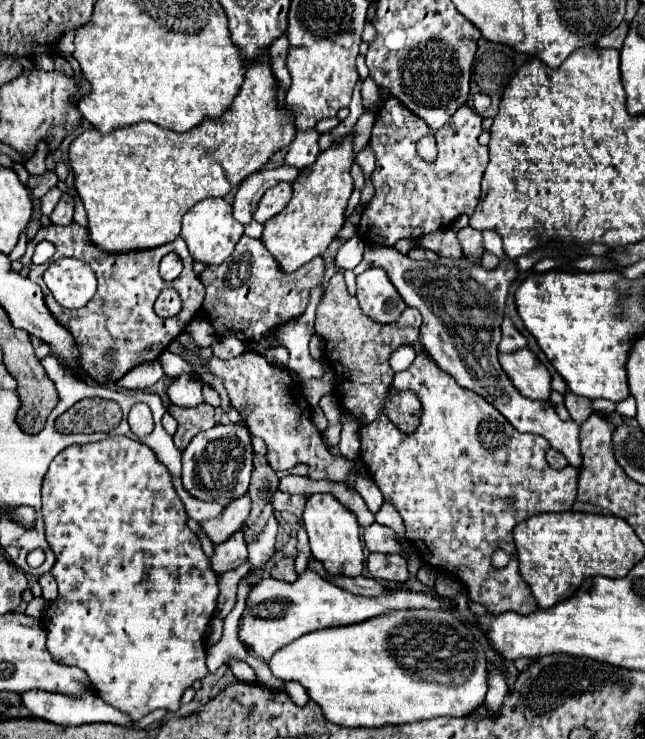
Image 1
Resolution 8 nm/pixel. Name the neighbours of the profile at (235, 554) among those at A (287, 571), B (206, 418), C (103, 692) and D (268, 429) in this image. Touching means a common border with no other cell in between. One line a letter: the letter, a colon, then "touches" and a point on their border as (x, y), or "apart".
A: apart
B: apart
C: touches (212, 567)
D: apart

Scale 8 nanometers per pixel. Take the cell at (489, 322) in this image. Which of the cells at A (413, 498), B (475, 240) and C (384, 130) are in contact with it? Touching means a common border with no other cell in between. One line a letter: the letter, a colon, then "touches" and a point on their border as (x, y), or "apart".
A: touches (485, 399)
B: touches (470, 259)
C: touches (380, 245)

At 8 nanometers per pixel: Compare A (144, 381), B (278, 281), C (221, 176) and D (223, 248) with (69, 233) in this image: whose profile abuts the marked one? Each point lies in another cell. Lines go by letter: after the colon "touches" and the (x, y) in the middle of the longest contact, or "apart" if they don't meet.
A: touches (136, 366)
B: touches (204, 294)
C: touches (128, 250)
D: touches (187, 248)

